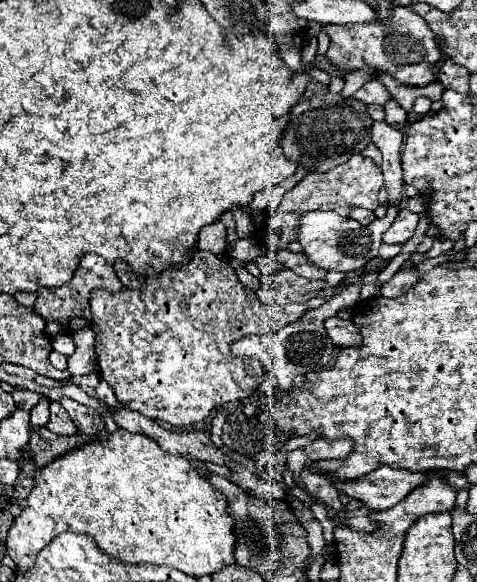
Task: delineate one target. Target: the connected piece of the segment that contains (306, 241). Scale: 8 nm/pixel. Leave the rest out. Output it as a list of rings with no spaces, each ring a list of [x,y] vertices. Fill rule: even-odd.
[[[390,206],[386,216],[382,220],[374,220],[368,226],[362,226],[360,222],[352,218],[342,218],[336,212],[306,212],[298,220],[298,244],[304,248],[304,254],[312,264],[318,264],[324,270],[340,270],[340,272],[356,272],[362,266],[366,266],[370,260],[378,256],[378,248],[382,244],[382,234],[390,228],[400,208]]]

